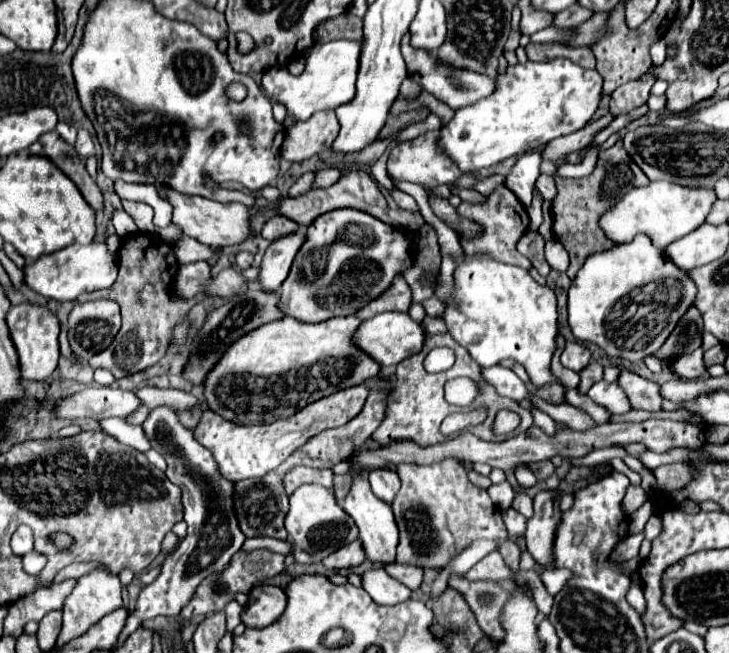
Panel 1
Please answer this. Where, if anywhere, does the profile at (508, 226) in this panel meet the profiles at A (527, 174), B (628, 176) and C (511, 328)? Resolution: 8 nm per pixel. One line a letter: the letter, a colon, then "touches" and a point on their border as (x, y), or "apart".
A: touches (516, 197)
B: apart
C: touches (498, 260)

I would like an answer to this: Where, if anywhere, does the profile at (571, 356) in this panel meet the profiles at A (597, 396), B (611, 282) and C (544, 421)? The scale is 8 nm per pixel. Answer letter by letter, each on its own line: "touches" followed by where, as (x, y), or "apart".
A: apart
B: touches (583, 341)
C: apart

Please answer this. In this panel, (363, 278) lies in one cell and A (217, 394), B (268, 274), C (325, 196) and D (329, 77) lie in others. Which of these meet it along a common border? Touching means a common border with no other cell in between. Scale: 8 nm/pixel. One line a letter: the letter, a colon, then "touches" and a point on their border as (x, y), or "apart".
A: touches (319, 321)
B: touches (292, 260)
C: touches (353, 209)
D: apart

